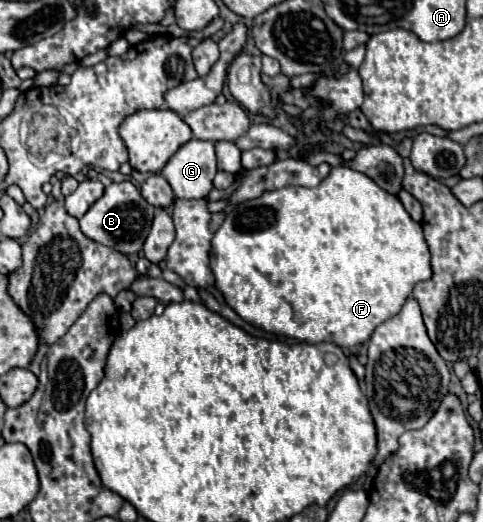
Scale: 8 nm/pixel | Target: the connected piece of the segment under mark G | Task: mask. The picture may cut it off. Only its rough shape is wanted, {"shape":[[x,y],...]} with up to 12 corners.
{"shape":[[190,139],[160,173],[178,199],[206,197],[214,143]]}

